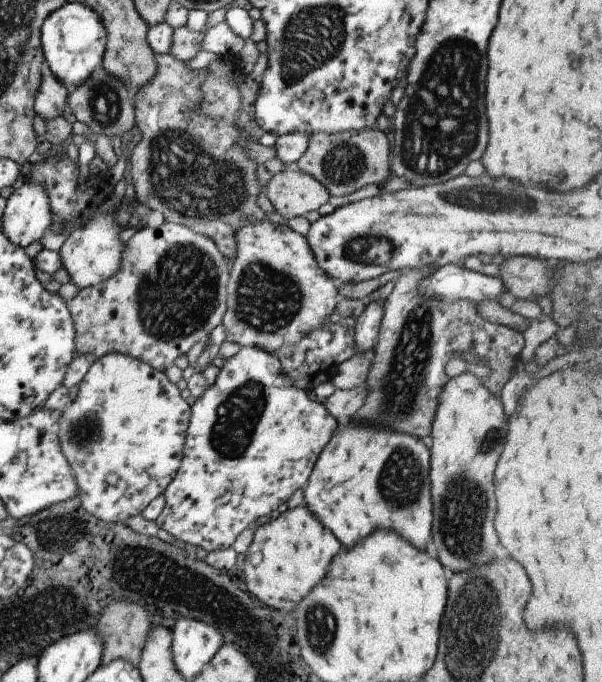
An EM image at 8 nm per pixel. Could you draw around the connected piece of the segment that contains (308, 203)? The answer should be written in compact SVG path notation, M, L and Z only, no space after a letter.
M288 167L272 175L263 189L273 208L286 220L303 217L317 210L328 199L328 192L310 174Z

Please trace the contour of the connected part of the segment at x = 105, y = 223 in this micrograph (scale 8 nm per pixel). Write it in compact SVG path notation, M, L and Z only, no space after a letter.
M122 176L112 188L110 196L100 205L94 218L83 227L73 228L67 239L58 249L61 268L68 272L69 280L79 289L90 287L106 281L118 268L121 262L124 244L119 242L119 232L123 229L112 217L114 206L122 200L127 180Z

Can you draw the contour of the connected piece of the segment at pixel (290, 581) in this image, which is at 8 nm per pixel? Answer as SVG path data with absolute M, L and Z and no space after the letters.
M304 504L286 509L253 533L242 569L247 590L262 605L293 612L313 584L321 580L325 566L341 546L336 536Z

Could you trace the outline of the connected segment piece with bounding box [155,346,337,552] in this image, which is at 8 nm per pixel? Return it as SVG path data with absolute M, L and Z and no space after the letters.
M257 346L251 348L241 347L235 355L218 366L213 384L207 386L195 399L193 405L190 406L190 417L182 450L182 459L173 480L162 492L165 504L155 520L157 528L162 528L173 538L182 540L185 544L192 544L196 550L199 547L203 548L205 552L209 552L213 549L230 547L235 538L239 536L239 533L245 530L253 520L257 520L261 516L267 516L281 502L286 502L293 492L304 488L319 452L327 444L336 425L336 420L321 403L311 401L304 390L293 386L292 380L289 380L289 377L282 371L281 363L269 350L260 349Z

